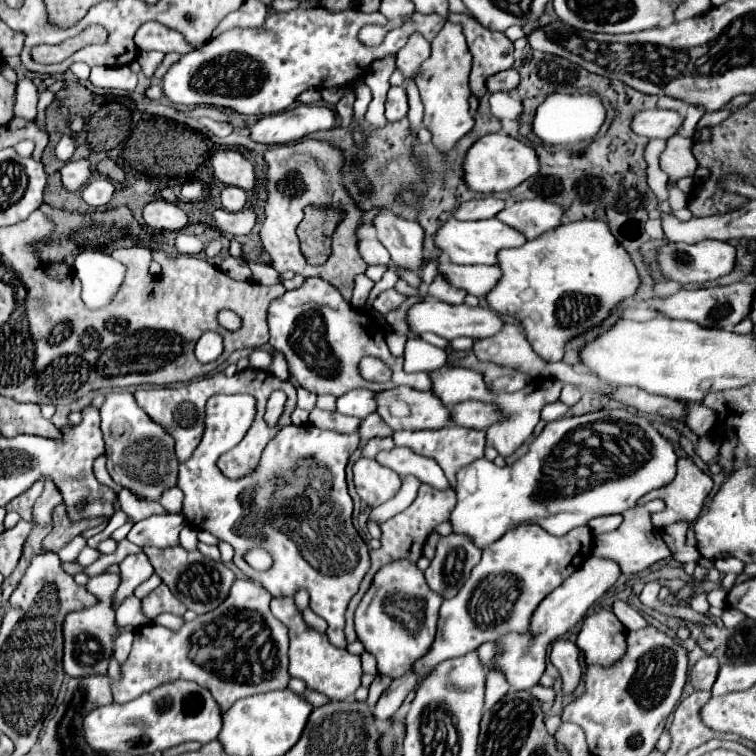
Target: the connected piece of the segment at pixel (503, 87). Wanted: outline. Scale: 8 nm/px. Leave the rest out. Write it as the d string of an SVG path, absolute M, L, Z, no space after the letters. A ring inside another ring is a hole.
M507 69L507 71L501 71L493 77L489 77L487 81L487 89L489 93L495 93L495 91L513 91L517 89L519 85L519 73L515 69Z

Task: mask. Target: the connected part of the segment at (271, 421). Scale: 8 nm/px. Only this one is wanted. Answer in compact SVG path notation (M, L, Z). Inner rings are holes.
M273 391L271 397L269 397L269 403L267 403L267 413L265 413L265 421L269 427L275 427L279 417L283 415L283 409L285 409L285 401L287 401L287 395L283 391Z

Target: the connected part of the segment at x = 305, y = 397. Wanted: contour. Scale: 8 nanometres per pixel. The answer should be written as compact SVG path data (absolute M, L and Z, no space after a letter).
M297 389L297 393L299 393L299 397L297 397L297 405L301 407L301 409L307 409L307 411L311 411L313 407L315 407L315 401L317 401L317 397L313 395L313 393L309 393L309 391L305 391L305 389Z

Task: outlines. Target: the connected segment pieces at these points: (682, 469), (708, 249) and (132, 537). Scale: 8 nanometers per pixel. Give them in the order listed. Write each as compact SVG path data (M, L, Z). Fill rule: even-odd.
M680 458L677 463L677 477L663 489L647 493L639 503L647 503L651 499L665 501L665 511L651 515L651 523L661 529L667 527L669 521L699 517L707 495L713 489L713 481L705 475L689 458Z
M715 239L699 241L699 243L693 243L693 245L667 243L659 251L659 263L661 263L663 275L677 281L677 283L681 283L681 285L705 283L705 281L713 281L717 277L723 277L733 269L733 265L735 265L735 247L725 243L725 241L715 241Z
M163 513L163 515L151 515L143 521L137 521L127 539L139 547L167 547L167 545L179 545L179 531L187 525L185 517L181 515L171 515L171 513Z

